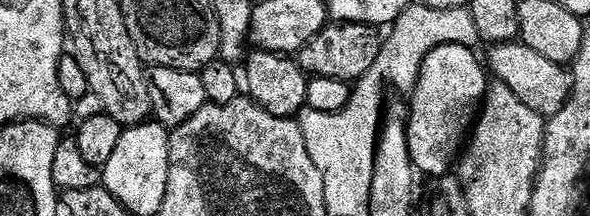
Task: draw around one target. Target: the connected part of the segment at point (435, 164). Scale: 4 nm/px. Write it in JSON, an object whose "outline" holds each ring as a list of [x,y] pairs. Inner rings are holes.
{"outline":[[[440,45],[424,57],[420,77],[408,99],[408,153],[412,153],[415,172],[423,176],[442,175],[453,163],[455,166],[481,112],[488,71],[474,54],[472,47]]]}

